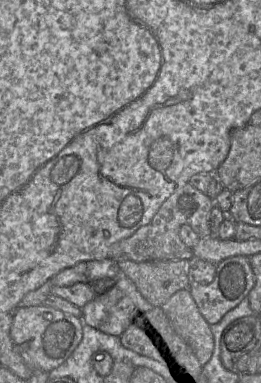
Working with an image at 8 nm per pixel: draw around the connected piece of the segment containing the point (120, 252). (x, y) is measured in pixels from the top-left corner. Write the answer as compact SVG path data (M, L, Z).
M187 183L166 199L149 224L139 228L130 237L114 243L109 249L108 258L116 262L191 260L194 257L193 250L180 239L180 228L188 224L200 238L211 236L210 212L214 205L214 200Z

